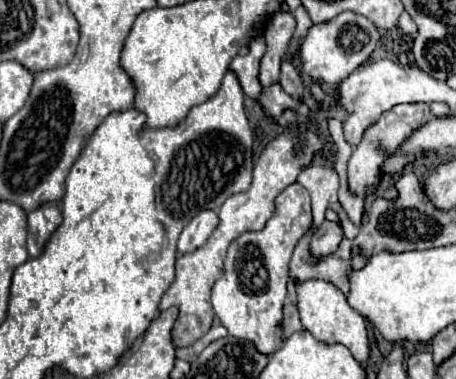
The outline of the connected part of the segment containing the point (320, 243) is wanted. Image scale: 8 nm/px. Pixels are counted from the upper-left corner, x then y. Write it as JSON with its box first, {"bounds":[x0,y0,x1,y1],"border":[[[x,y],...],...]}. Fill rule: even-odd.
{"bounds":[311,220,343,256],"border":[[[325,220],[325,222],[319,226],[319,230],[317,230],[317,234],[315,234],[313,242],[311,242],[311,252],[313,252],[315,256],[333,254],[333,252],[337,250],[337,246],[339,246],[341,238],[343,238],[341,226],[335,224],[335,222],[327,222],[327,220]]]}

